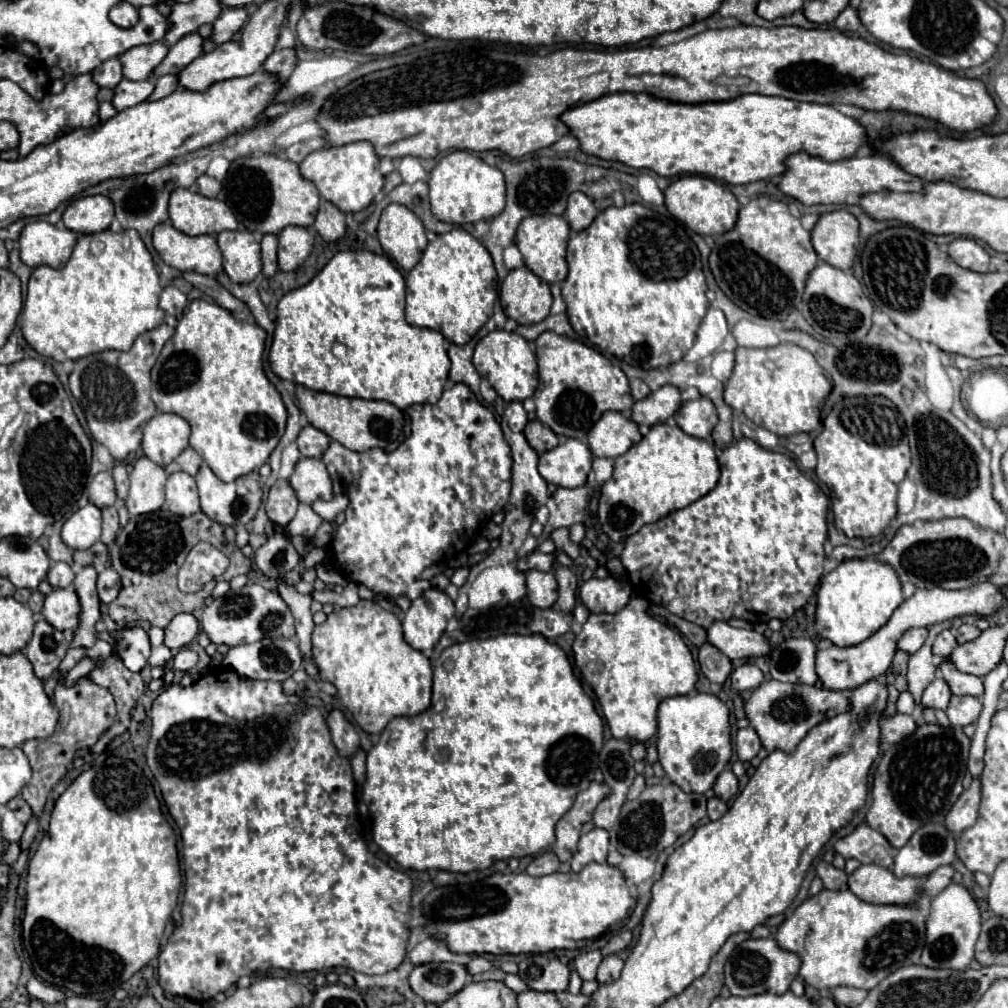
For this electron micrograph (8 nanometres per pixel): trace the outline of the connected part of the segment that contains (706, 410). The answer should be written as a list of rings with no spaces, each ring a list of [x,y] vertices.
[[[699,397],[695,401],[685,401],[681,409],[675,413],[677,425],[691,437],[709,439],[711,429],[717,425],[717,411],[711,409],[711,401],[707,397]]]

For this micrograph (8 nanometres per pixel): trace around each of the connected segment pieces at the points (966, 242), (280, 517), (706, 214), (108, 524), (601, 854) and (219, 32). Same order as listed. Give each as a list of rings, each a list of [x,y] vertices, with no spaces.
[[[955,239],[953,243],[949,243],[949,257],[969,269],[969,271],[977,271],[977,273],[987,273],[989,271],[989,253],[973,239]]]
[[[277,479],[277,483],[271,487],[267,503],[265,503],[265,511],[269,515],[269,519],[273,523],[279,525],[287,525],[295,513],[297,513],[297,495],[293,491],[293,487],[289,485],[287,479]]]
[[[687,175],[687,177],[679,177],[677,181],[673,181],[665,189],[665,207],[675,219],[679,219],[691,231],[703,237],[727,233],[737,223],[737,213],[739,213],[739,201],[725,185],[709,177],[699,177],[699,175]]]
[[[105,507],[105,509],[103,509],[103,535],[101,535],[101,541],[103,541],[105,545],[113,543],[117,529],[119,529],[117,509],[115,509],[115,507]]]
[[[593,829],[589,833],[583,833],[579,839],[577,853],[571,859],[571,869],[579,873],[591,861],[605,863],[607,847],[609,847],[609,833],[605,829]]]
[[[221,9],[219,17],[213,23],[211,41],[217,43],[217,45],[231,41],[231,37],[243,27],[245,17],[247,17],[245,9]]]

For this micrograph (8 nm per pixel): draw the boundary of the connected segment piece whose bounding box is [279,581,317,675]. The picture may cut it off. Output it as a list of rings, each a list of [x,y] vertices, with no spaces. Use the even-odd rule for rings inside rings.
[[[279,581],[279,595],[283,597],[283,601],[291,607],[295,623],[297,623],[297,639],[299,639],[299,649],[305,655],[305,669],[309,675],[317,673],[317,667],[311,661],[311,653],[309,653],[309,645],[311,645],[311,631],[313,631],[313,617],[309,611],[311,605],[311,595],[299,595],[295,591],[295,587],[287,585],[285,581]]]

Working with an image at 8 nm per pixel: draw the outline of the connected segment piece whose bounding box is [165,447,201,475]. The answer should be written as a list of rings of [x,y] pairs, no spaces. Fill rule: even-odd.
[[[187,447],[173,463],[169,463],[169,465],[165,467],[165,471],[167,471],[167,473],[185,471],[185,473],[189,473],[189,475],[195,475],[195,473],[199,471],[199,467],[201,467],[201,457],[199,457],[191,447]]]

